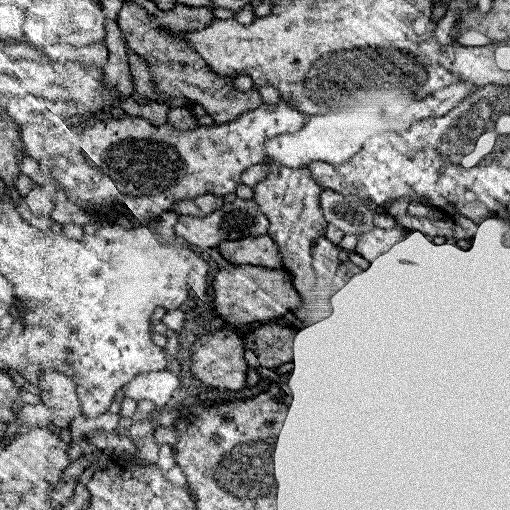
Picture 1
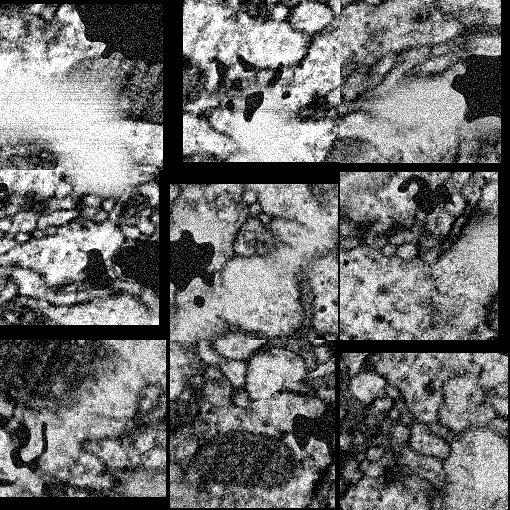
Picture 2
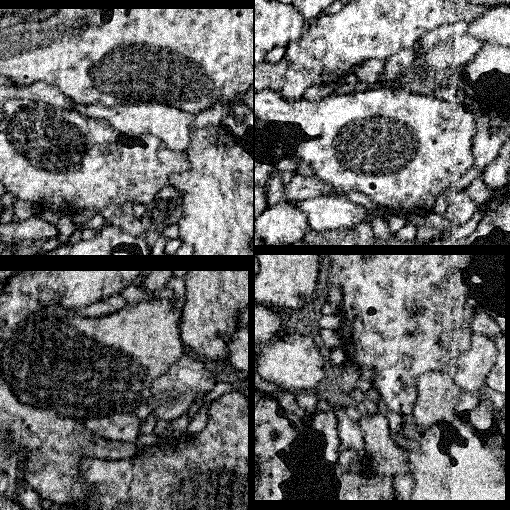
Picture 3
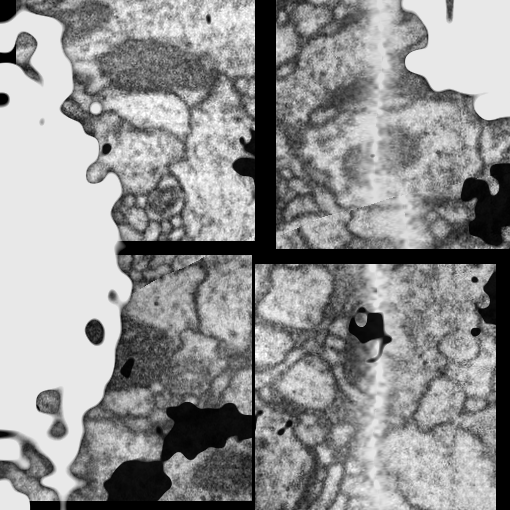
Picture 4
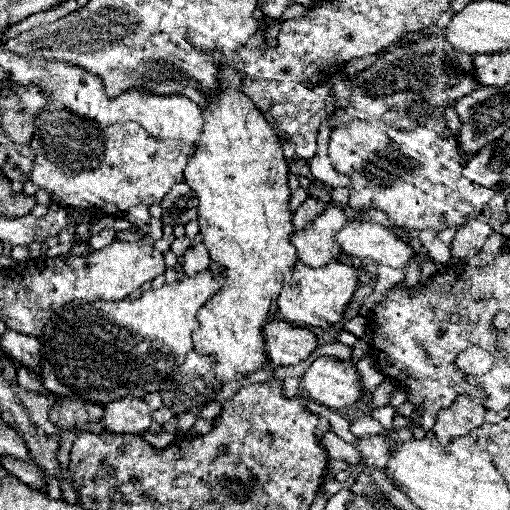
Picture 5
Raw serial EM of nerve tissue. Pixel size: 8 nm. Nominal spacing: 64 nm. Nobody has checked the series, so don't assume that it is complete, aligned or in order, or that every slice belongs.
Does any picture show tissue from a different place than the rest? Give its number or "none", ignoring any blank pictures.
none

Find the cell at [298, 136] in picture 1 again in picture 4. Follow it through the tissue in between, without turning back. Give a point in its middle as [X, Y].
[146, 110]

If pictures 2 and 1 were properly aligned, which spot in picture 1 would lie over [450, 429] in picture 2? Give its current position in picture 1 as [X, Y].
[70, 424]

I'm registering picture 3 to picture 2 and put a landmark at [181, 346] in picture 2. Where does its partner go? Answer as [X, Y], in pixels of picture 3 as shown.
[190, 361]

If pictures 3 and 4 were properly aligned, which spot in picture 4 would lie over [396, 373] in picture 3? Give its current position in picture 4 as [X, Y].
[397, 378]

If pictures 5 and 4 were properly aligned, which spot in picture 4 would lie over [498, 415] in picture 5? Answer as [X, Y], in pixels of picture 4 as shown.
[480, 401]

